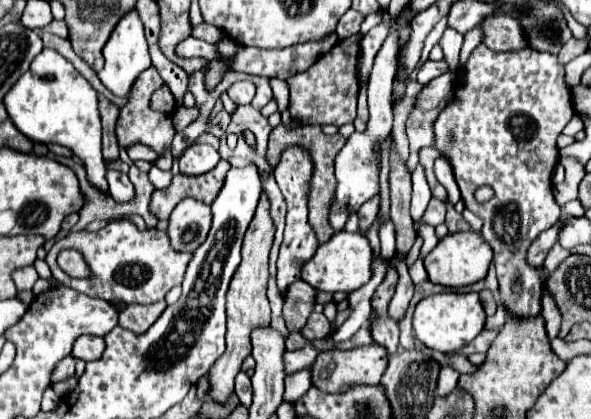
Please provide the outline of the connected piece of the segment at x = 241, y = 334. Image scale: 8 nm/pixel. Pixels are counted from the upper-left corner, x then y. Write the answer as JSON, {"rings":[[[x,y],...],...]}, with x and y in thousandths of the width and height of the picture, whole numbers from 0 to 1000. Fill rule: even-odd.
{"rings":[[[445,458],[438,473],[438,492],[428,516],[428,530],[421,535],[421,549],[415,554],[415,568],[411,568],[411,592],[408,592],[411,621],[404,640],[398,644],[384,692],[384,802],[381,802],[384,831],[354,883],[354,907],[357,907],[354,950],[360,950],[364,959],[384,959],[384,950],[394,940],[394,907],[408,883],[408,864],[425,845],[425,826],[421,826],[425,788],[438,778],[455,778],[459,735],[452,716],[452,663],[455,663],[452,625],[455,625],[462,558],[465,549],[462,549],[462,525],[455,511],[455,473],[448,473],[448,458]]]}

